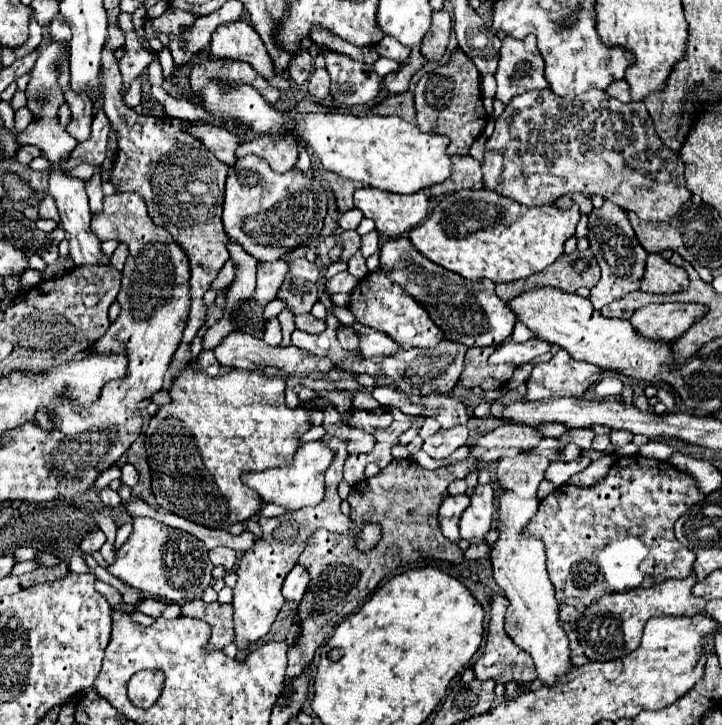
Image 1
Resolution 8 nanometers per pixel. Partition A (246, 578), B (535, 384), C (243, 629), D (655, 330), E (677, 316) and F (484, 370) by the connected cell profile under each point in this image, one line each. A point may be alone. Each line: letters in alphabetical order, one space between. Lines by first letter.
A C
B
D E
F

